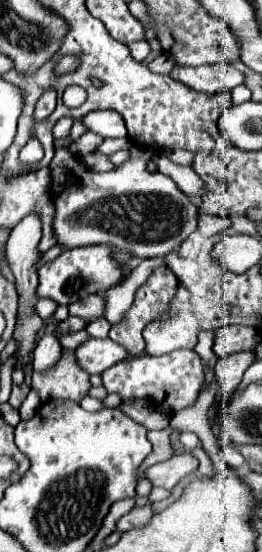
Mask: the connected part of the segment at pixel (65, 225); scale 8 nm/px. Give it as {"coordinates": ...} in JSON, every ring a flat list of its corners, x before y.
{"coordinates":[[67,147,57,149,51,161,53,201,55,201,55,235,65,249,105,243,127,251,139,259,163,257,177,251,181,243,197,229,199,211,183,191,163,173,149,173,145,169,153,149,130,148,130,158,121,167,107,173,85,171,77,155]]}

